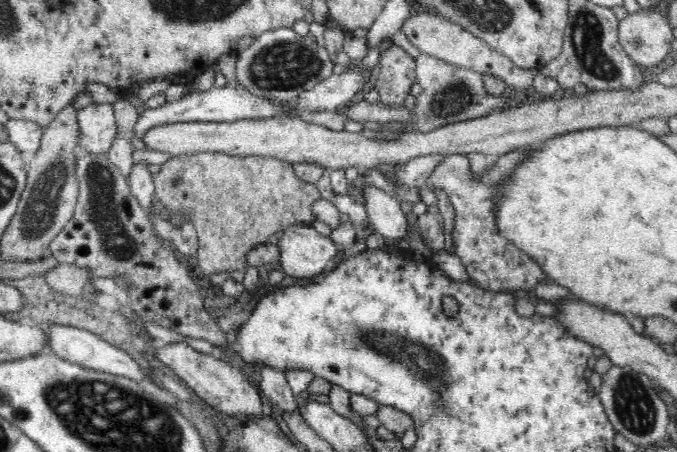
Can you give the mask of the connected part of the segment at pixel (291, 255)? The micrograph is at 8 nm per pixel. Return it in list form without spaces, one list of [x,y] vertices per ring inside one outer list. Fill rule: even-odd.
[[[308,225],[286,226],[284,236],[280,238],[278,244],[282,248],[282,268],[284,268],[286,275],[294,278],[306,278],[322,272],[326,264],[338,256],[338,247],[330,237],[323,236]]]

